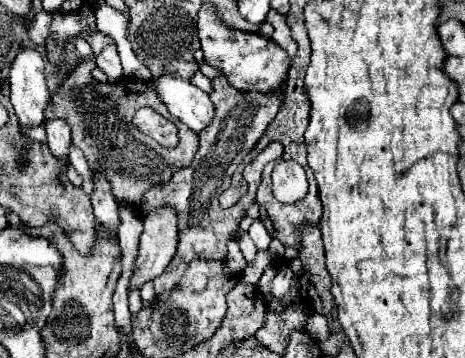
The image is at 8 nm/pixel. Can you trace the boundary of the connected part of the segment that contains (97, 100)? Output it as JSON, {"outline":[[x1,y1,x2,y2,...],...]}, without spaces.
{"outline":[[86,58,52,96,52,102,44,110,44,116,48,120,60,118,68,122,68,126,72,128,72,142,84,152,90,168,96,168,100,164,104,176,112,184,114,198,126,200,136,208,140,204,142,194,150,190,152,184,166,184,176,170,184,168,186,164,192,164,194,154,198,150,198,134,190,132,190,128,180,124,176,126,180,144,174,150,162,148,150,136,142,134,132,126,134,112,144,106,150,106,158,112,166,112,166,106,158,100,152,84,138,80,120,80,118,84,96,84,92,82,90,74,94,68,94,58]]}

